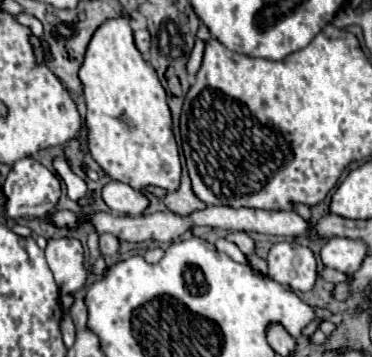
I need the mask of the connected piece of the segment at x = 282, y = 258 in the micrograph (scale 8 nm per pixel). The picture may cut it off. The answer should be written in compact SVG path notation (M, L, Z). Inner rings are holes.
M276 243L268 253L268 275L294 291L310 291L318 279L314 253L298 243Z

